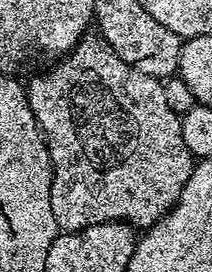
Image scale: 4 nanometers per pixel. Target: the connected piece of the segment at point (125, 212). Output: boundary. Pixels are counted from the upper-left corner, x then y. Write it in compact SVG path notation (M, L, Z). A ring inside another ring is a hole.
M83 38L43 76L26 88L26 97L50 147L54 182L50 187L54 224L62 232L123 221L135 229L150 228L174 209L194 169L196 158L184 143L180 113L168 106L163 81L140 74L101 38Z

